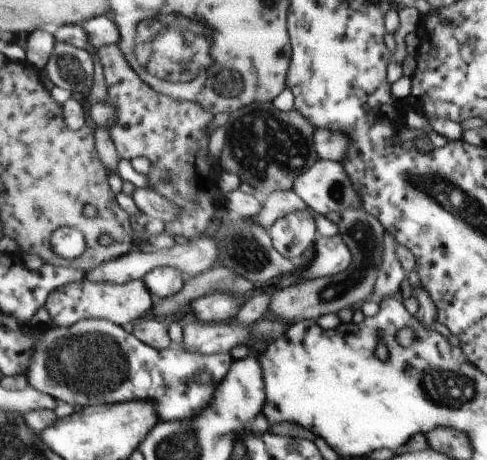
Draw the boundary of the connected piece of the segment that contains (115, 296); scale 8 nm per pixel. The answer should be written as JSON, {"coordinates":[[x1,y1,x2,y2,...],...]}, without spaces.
{"coordinates":[[85,277,81,282,64,284,51,293,45,305,52,325,70,327,80,320,100,318,130,328,136,321,152,313,156,305,151,290,144,280,127,284,96,283]]}

